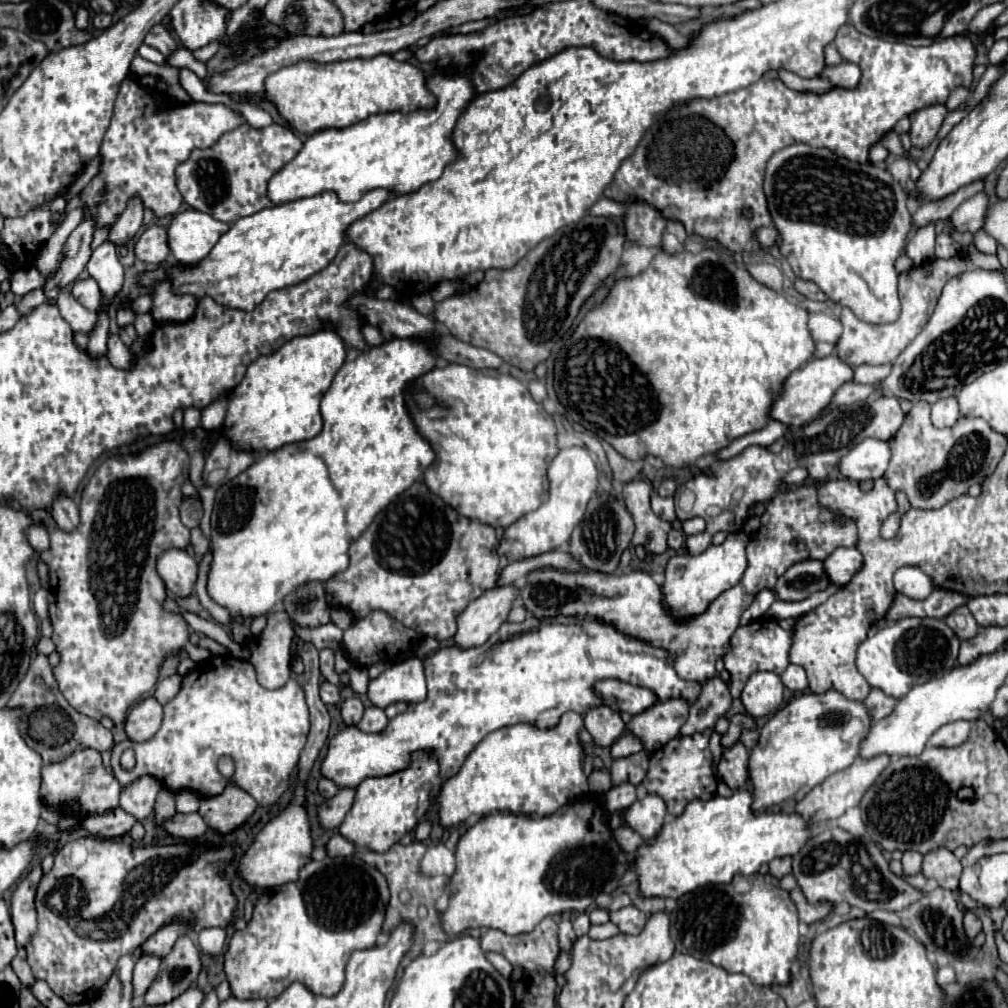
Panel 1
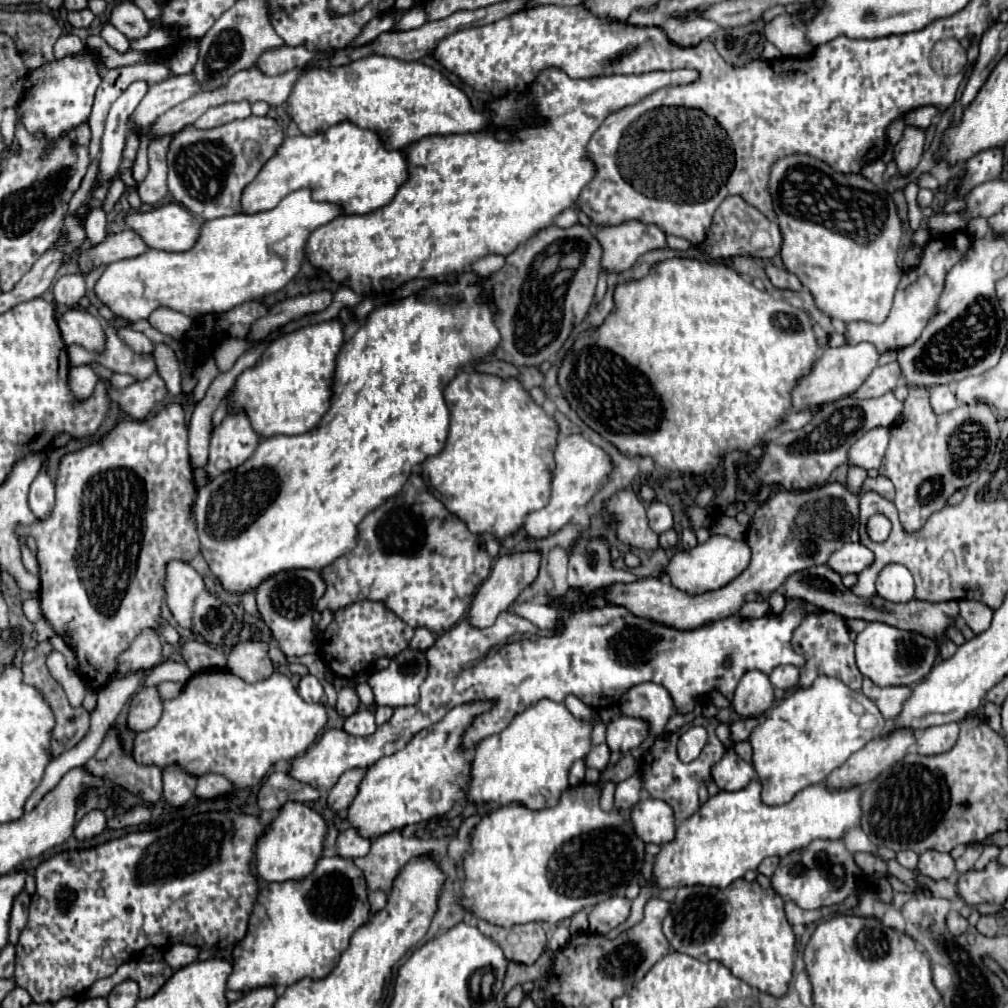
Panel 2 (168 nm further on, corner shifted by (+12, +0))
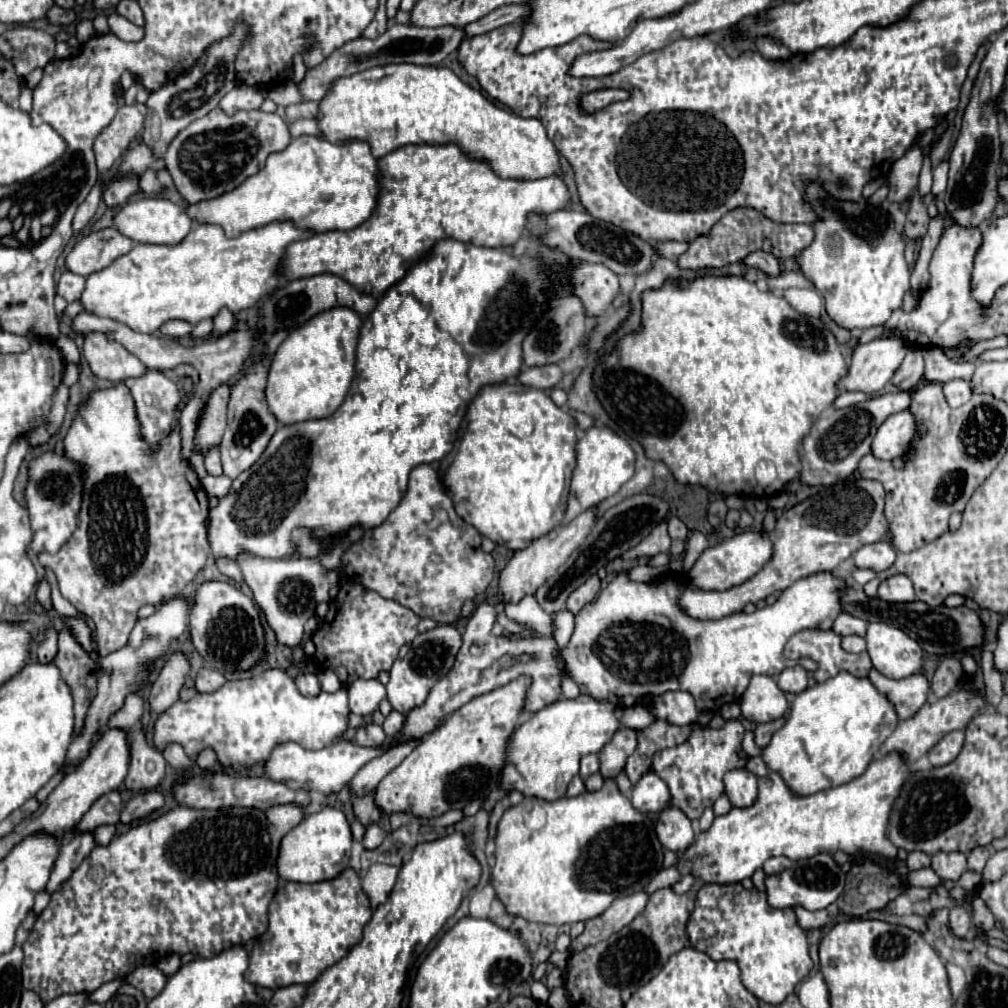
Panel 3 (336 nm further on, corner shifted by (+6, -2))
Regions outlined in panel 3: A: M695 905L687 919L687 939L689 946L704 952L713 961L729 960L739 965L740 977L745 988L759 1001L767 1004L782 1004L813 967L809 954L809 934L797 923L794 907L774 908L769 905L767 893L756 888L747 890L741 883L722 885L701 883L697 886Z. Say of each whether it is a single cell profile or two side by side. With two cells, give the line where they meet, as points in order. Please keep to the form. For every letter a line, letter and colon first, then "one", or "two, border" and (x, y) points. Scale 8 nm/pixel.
A: one

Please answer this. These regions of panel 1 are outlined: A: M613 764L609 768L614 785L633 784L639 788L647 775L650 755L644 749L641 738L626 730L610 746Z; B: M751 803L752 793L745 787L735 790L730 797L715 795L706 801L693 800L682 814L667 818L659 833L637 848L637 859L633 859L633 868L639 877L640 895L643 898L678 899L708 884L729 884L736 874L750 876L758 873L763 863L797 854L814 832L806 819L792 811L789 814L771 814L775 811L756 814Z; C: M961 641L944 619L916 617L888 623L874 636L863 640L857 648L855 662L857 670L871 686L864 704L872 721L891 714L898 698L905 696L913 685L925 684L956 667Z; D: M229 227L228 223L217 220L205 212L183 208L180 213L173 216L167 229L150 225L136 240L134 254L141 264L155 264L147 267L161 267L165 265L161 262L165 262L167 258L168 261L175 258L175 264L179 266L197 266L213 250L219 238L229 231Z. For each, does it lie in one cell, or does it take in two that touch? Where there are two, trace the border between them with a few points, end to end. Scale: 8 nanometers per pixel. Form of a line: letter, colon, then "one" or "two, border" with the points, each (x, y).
A: two, border (644, 749), (628, 755), (613, 759)
B: one
C: two, border (871, 688), (880, 688), (888, 695), (897, 699)
D: two, border (167, 229), (167, 243), (171, 257)

